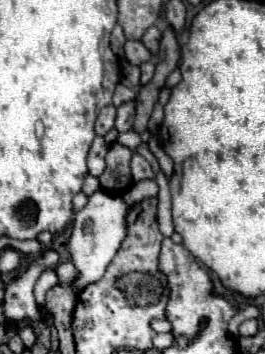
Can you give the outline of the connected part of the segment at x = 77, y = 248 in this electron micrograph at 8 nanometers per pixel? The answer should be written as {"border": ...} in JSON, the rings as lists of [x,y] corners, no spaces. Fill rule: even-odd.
{"border":[[[98,190],[90,196],[88,204],[76,212],[74,216],[74,226],[72,226],[72,238],[70,238],[70,254],[72,262],[78,268],[80,276],[74,282],[74,292],[78,294],[86,284],[92,284],[94,280],[100,280],[116,256],[122,240],[126,238],[126,214],[128,214],[128,204],[124,202],[122,196],[112,196],[106,190]]]}

